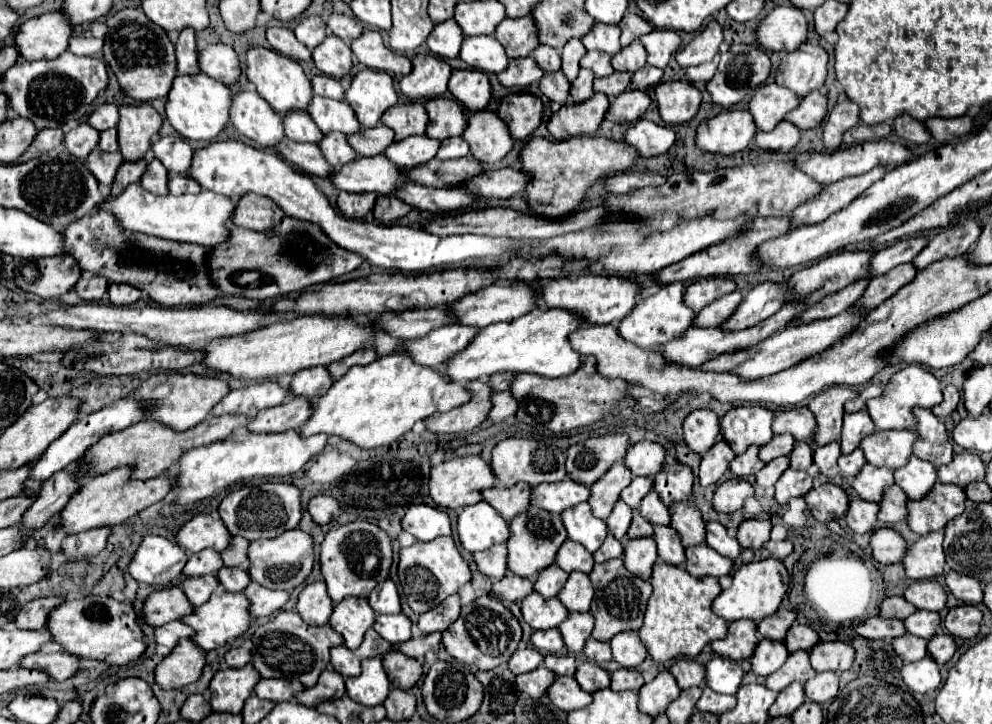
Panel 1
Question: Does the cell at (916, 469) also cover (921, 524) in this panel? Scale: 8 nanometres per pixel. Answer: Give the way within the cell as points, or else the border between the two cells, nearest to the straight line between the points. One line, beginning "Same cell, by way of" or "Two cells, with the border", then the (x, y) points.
Two cells, with the border (909, 500), (918, 500), (924, 498), (930, 492), (930, 489), (932, 489), (934, 483), (937, 482)

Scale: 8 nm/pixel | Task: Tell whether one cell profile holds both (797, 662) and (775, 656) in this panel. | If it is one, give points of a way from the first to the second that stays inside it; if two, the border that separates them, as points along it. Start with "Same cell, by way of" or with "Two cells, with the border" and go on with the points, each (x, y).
Two cells, with the border (765, 678), (768, 675), (774, 673), (774, 671), (778, 671), (778, 669), (780, 669), (780, 667), (784, 665), (789, 653)

